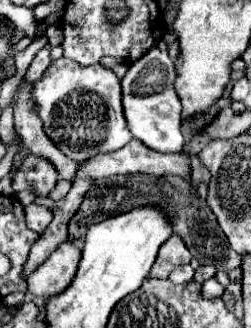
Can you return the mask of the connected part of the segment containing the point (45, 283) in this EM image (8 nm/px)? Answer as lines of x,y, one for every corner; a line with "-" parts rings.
65,242
61,244
29,278
27,278
27,286
29,292
33,296
43,296
43,298
51,298
57,296
59,292
63,292
71,280
75,278
77,266
81,260
81,252

